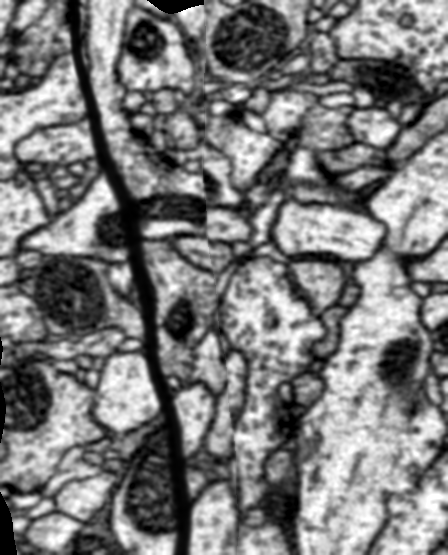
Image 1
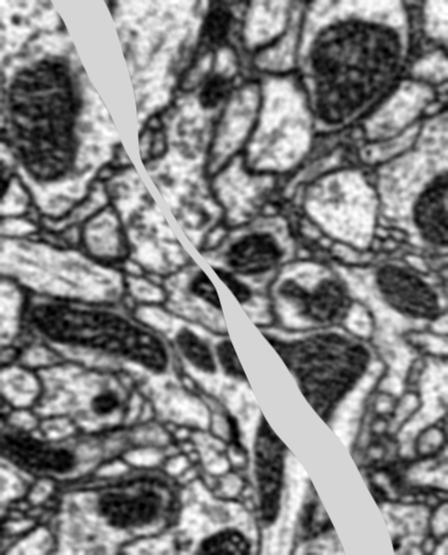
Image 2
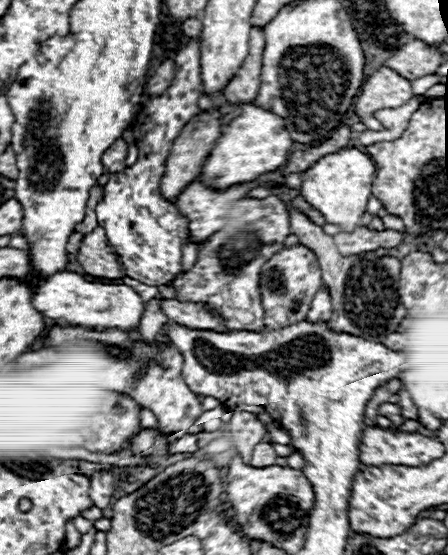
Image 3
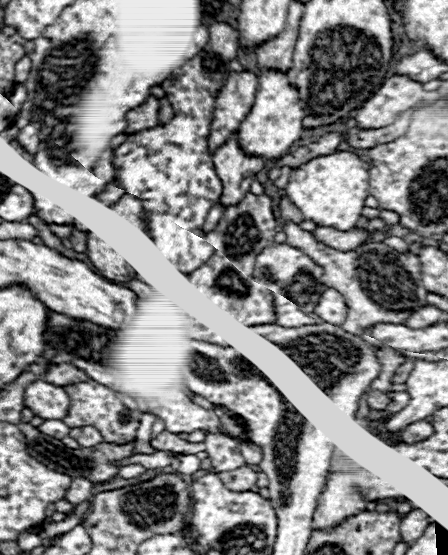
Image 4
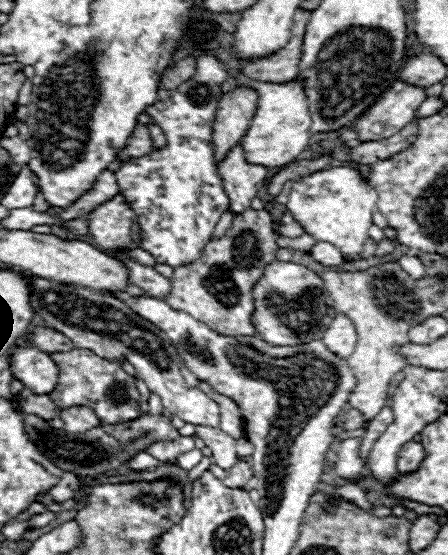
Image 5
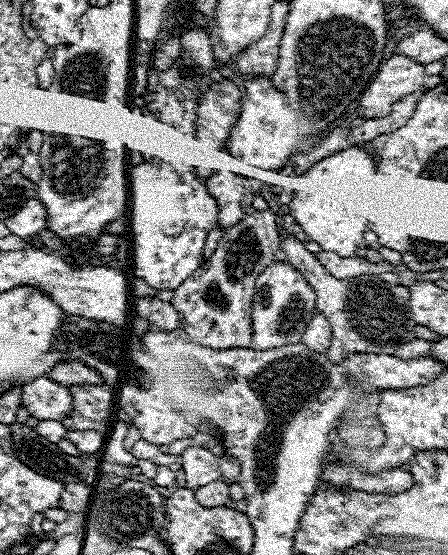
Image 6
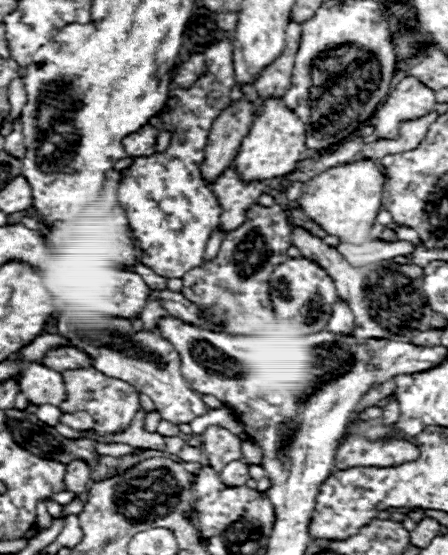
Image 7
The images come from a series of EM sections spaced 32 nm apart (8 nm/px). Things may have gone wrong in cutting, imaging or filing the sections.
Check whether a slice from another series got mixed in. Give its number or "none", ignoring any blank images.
none

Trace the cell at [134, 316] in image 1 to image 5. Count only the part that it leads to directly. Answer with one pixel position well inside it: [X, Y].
[386, 303]

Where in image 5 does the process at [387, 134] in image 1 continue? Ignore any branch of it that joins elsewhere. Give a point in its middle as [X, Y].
[36, 369]

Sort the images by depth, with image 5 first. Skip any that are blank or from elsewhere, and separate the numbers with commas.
5, 2, 4, 6, 7, 3, 1

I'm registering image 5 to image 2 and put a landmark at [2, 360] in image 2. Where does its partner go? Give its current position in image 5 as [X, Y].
[20, 345]

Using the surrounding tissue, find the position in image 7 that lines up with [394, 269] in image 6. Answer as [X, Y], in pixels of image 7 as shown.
[408, 250]

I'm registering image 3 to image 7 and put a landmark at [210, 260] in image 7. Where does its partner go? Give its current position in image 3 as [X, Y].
[191, 264]

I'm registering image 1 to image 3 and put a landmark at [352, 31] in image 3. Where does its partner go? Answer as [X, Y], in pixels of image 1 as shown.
[123, 552]

